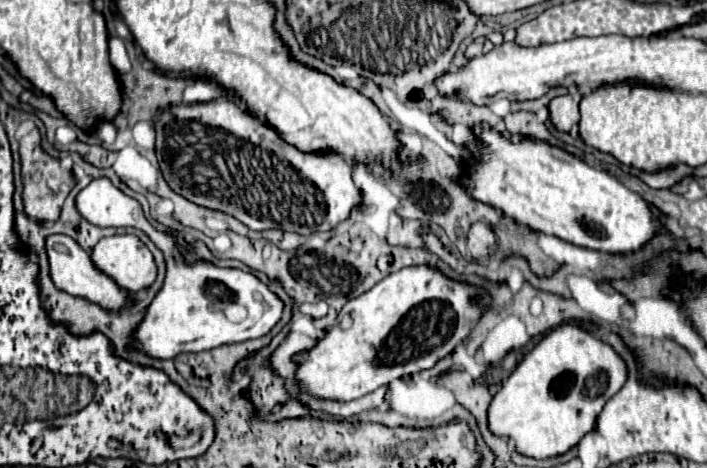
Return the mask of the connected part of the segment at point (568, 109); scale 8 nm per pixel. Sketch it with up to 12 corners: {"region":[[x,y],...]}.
{"region":[[578,92],[552,98],[550,118],[568,132],[580,120]]}

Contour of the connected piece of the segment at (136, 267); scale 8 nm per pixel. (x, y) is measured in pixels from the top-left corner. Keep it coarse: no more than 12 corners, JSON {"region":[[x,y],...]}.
{"region":[[134,234],[102,238],[94,264],[130,292],[156,282],[156,262]]}

